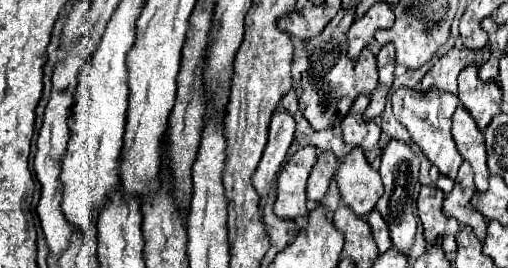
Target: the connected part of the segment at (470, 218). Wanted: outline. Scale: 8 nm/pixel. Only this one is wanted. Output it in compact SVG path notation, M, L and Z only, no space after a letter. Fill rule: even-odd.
M465 161L459 169L453 191L443 201L443 213L447 217L455 217L461 225L473 227L473 233L477 235L477 239L485 241L485 229L487 229L485 217L471 205L471 197L475 191L477 189L473 185L473 169Z

